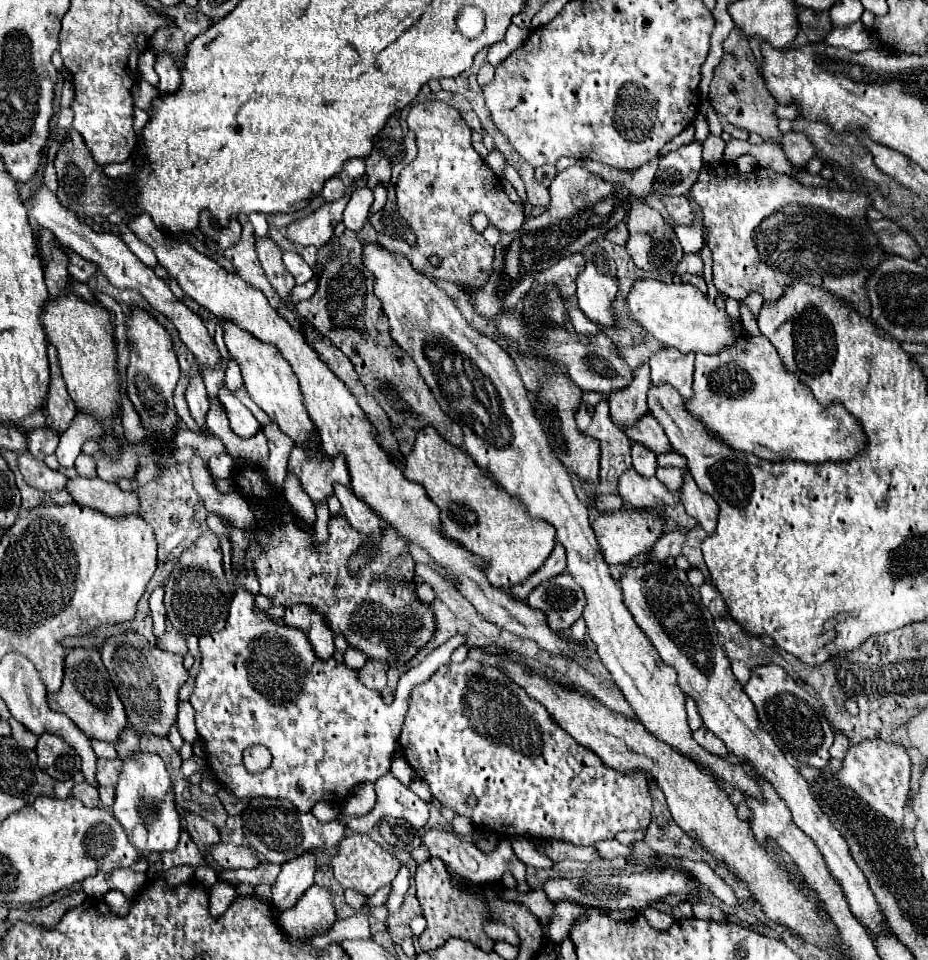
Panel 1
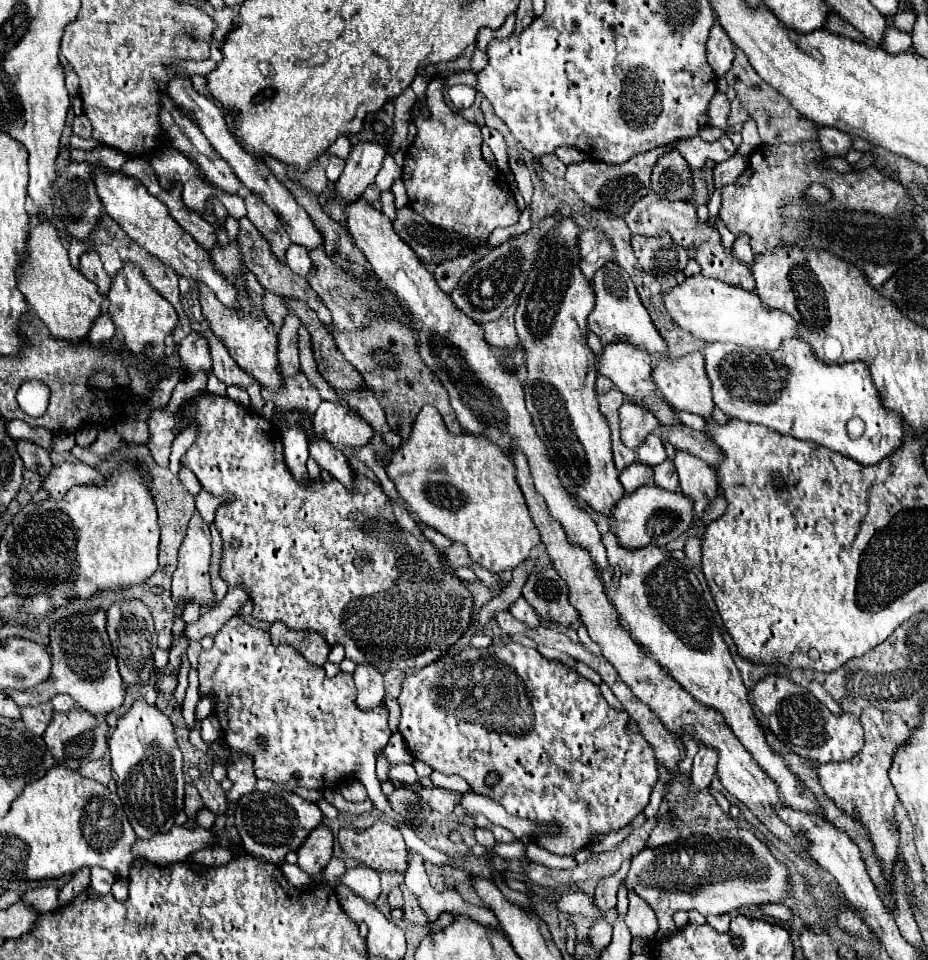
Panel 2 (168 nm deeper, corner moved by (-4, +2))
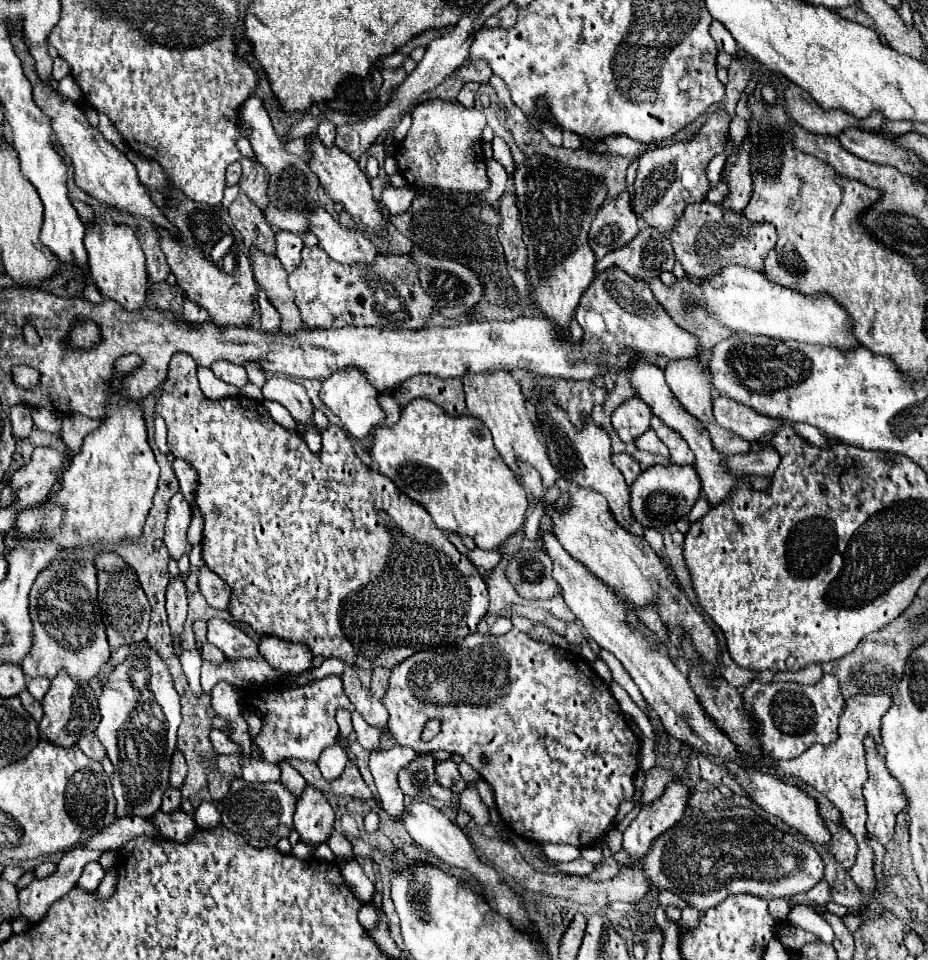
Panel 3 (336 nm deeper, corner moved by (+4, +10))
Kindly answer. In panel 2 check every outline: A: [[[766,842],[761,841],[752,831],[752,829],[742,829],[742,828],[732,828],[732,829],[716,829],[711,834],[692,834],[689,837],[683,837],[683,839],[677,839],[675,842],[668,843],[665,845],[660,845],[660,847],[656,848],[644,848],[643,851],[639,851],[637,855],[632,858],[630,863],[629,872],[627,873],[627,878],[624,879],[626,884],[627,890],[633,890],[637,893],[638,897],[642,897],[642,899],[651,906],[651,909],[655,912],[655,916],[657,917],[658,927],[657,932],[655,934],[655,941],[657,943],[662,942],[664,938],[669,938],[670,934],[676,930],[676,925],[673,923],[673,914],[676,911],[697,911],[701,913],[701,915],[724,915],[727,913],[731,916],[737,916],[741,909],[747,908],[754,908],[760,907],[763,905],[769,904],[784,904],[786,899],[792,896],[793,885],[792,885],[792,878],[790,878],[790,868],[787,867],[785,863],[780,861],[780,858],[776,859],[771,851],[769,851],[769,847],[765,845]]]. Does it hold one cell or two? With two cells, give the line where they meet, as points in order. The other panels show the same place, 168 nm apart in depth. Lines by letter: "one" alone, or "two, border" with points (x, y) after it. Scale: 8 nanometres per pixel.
A: one

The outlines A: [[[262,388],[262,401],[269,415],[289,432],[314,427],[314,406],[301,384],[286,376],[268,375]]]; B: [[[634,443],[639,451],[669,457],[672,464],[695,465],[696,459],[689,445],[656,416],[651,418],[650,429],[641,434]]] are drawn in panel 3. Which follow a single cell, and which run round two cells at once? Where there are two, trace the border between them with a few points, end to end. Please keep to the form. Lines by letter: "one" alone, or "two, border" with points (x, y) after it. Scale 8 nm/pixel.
A: two, border (264, 400), (268, 399), (279, 403), (301, 430)
B: two, border (650, 427), (665, 446), (669, 456)

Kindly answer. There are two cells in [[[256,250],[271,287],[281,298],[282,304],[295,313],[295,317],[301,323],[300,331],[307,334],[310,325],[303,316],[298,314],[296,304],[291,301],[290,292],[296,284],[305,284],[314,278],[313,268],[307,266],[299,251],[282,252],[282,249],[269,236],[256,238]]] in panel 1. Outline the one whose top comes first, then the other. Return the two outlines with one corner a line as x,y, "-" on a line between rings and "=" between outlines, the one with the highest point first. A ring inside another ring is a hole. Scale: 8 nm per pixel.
267,236
266,238
256,238
256,250
259,262
263,266
271,287
281,298
282,304
295,313
295,317
301,323
300,331
307,334
310,325
303,316
298,314
296,304
291,301
290,292
296,287
296,281
282,261
282,249
=
299,251
282,252
282,261
289,273
295,278
296,284
305,284
314,278
313,268
307,266
307,262
301,258

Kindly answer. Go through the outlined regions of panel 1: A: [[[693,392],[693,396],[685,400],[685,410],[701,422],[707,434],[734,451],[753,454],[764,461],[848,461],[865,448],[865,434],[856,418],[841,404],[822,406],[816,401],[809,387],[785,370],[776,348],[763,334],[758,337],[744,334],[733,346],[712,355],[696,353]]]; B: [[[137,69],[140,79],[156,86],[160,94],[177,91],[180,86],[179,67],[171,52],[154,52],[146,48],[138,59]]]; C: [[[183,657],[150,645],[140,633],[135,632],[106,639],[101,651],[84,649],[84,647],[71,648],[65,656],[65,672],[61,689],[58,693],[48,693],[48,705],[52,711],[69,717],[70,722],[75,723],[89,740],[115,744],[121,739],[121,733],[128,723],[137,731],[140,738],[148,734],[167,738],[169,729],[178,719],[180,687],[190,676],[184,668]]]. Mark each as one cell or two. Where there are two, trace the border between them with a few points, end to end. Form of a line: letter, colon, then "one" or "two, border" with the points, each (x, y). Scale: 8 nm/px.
A: one
B: two, border (156, 52), (153, 69), (158, 79), (157, 86)
C: two, border (100, 651), (101, 662), (115, 687), (118, 698), (122, 702), (125, 718), (128, 722)

